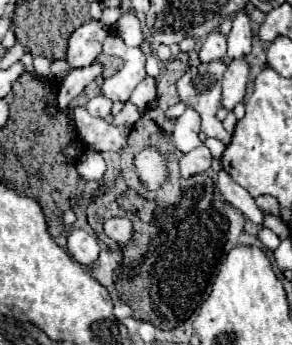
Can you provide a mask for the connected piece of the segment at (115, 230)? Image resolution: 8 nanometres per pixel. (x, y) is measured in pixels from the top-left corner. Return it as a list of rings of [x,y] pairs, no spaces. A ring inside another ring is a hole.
[[[114,217],[108,219],[103,224],[104,232],[109,236],[117,245],[125,245],[131,241],[135,229],[133,223],[127,217]]]

